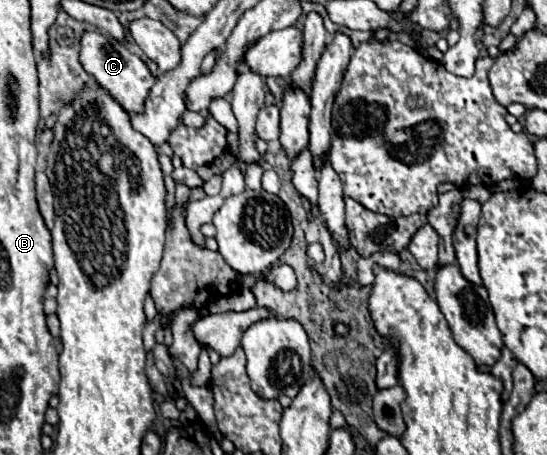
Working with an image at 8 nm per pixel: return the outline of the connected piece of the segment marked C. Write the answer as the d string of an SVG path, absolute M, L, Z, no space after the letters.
M85 30L81 36L81 52L79 52L79 62L83 70L97 80L97 84L107 90L113 100L117 100L127 112L143 112L143 102L155 84L155 76L149 72L145 62L131 54L127 46L119 44L115 38L105 36L97 30Z

